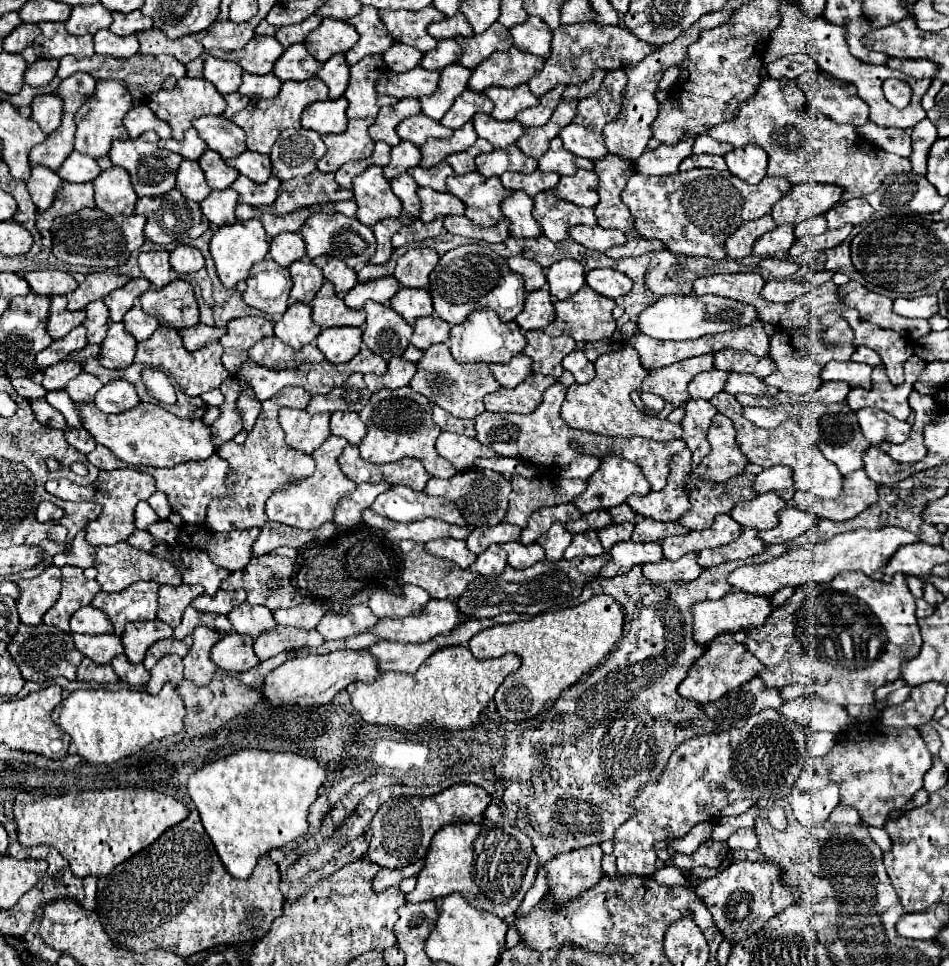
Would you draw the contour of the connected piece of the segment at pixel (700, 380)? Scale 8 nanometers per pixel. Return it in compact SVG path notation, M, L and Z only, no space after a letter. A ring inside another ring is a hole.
M710 369L700 375L696 375L688 387L688 393L692 399L712 399L716 393L720 393L726 385L728 371Z

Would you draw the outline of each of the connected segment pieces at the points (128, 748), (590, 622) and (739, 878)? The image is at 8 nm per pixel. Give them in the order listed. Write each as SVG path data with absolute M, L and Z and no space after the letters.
M164 683L158 695L136 689L80 689L70 693L54 709L52 721L72 737L72 751L90 763L114 763L138 753L148 743L184 729L184 701L172 683Z
M598 595L598 597L592 597L590 601L570 607L570 609L524 617L510 625L488 627L488 629L476 633L468 641L468 645L476 659L492 659L492 657L506 655L506 653L516 653L522 657L522 667L504 679L504 683L498 687L498 691L494 695L494 703L496 703L500 717L510 719L510 721L523 721L540 714L546 705L552 705L556 701L556 697L560 697L560 693L564 689L574 685L584 673L588 673L592 667L596 667L610 653L614 643L622 637L622 625L624 625L622 605L616 603L608 595Z
M736 861L728 869L706 879L694 889L696 893L700 893L724 937L732 939L734 943L748 937L748 933L756 933L756 929L762 929L770 917L798 899L798 889L786 885L782 869L768 861Z

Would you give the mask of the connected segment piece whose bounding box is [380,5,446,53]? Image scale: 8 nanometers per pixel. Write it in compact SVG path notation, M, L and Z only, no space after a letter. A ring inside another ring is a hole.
M428 5L420 11L388 11L380 9L380 21L386 31L398 43L408 43L422 53L432 51L438 41L426 33L426 25L434 21L442 21L446 15L440 13L434 5Z

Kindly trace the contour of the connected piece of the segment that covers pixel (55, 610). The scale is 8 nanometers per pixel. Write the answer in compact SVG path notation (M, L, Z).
M62 567L62 593L54 607L48 609L44 615L46 625L60 627L64 633L70 633L70 617L84 605L90 605L94 595L100 591L96 581L86 579L82 569L76 567Z

